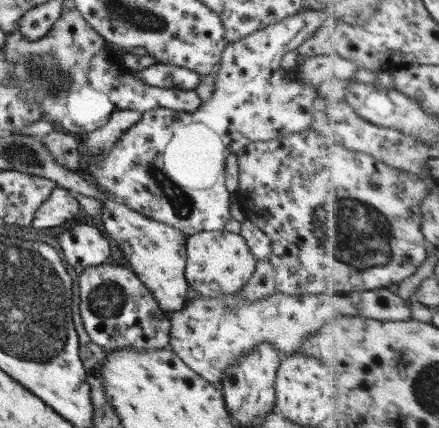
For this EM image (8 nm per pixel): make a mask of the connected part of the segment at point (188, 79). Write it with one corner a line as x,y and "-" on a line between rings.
153,63
141,71
129,71
145,84
157,88
175,88
183,90
194,90
199,84
199,77
196,72
172,65

